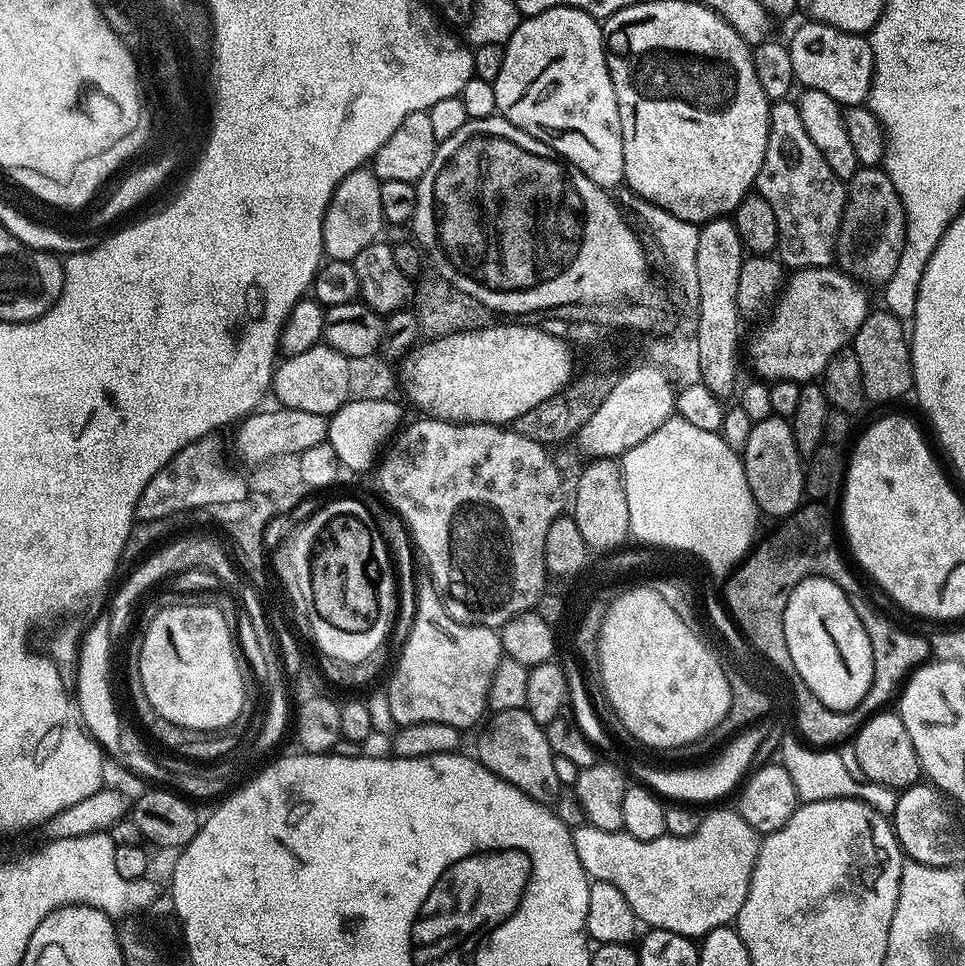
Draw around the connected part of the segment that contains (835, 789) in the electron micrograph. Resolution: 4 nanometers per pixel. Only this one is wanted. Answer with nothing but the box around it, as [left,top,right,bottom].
[778,736,897,817]

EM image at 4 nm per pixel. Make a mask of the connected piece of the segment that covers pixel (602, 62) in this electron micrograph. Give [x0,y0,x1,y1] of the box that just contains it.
[492,8,624,190]

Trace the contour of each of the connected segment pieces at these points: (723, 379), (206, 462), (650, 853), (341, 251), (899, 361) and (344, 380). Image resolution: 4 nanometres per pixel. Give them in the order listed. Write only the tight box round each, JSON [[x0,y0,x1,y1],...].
[[694,217,746,400],[136,438,249,520],[571,808,762,938],[323,167,384,261],[850,310,913,404],[271,343,350,418]]

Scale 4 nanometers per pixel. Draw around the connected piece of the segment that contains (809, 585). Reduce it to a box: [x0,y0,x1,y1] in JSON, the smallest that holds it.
[784,576,876,712]

